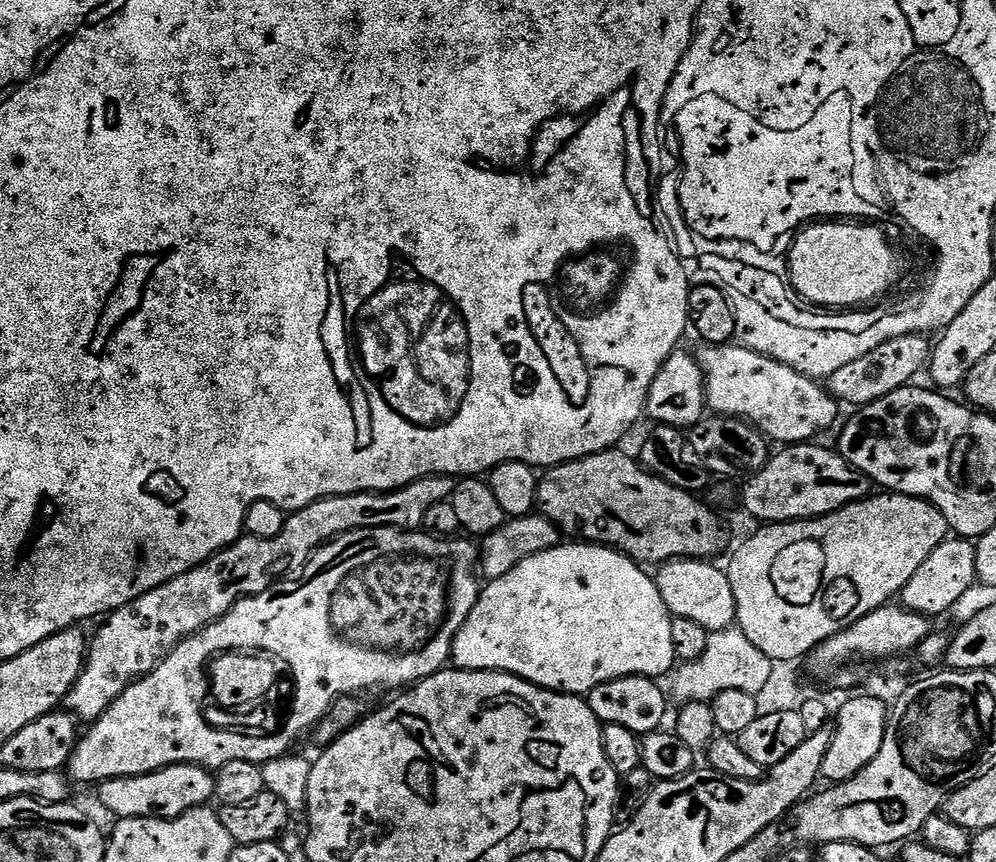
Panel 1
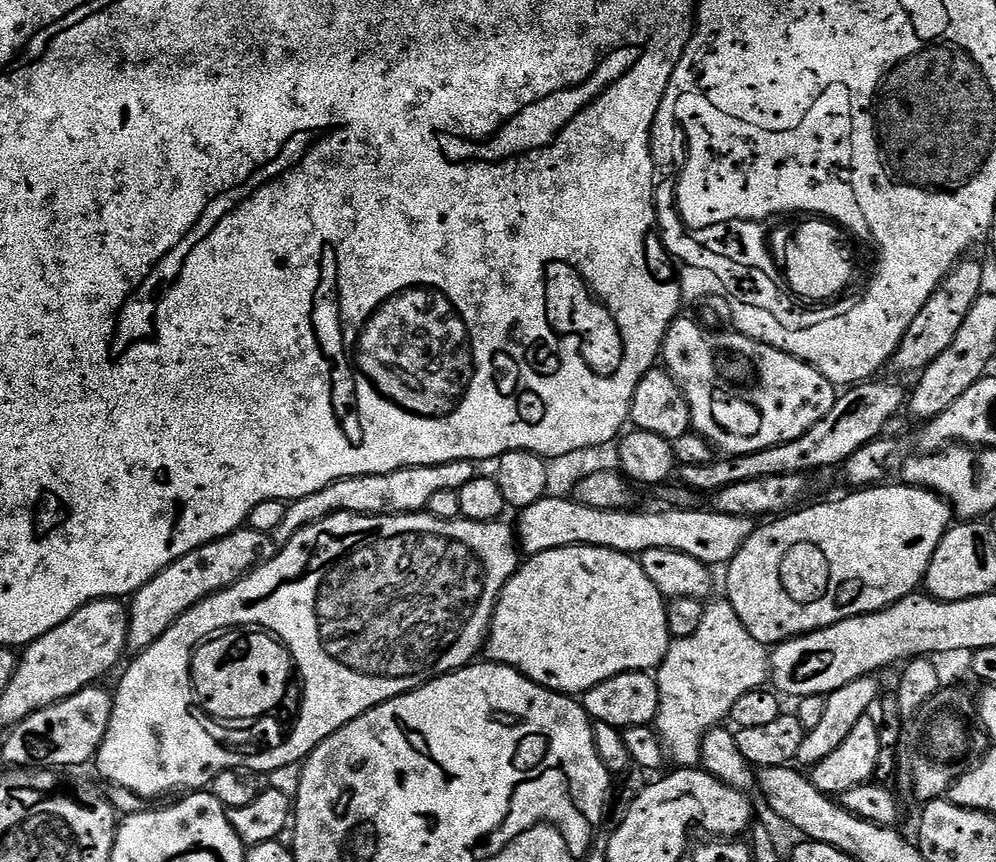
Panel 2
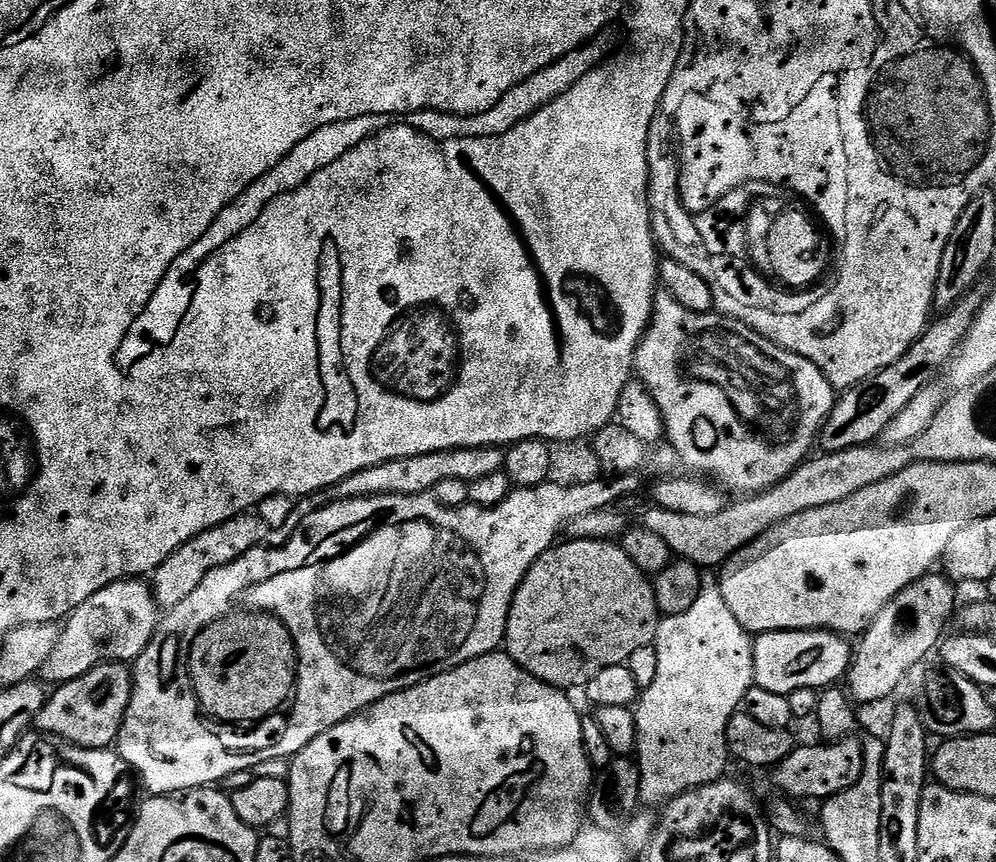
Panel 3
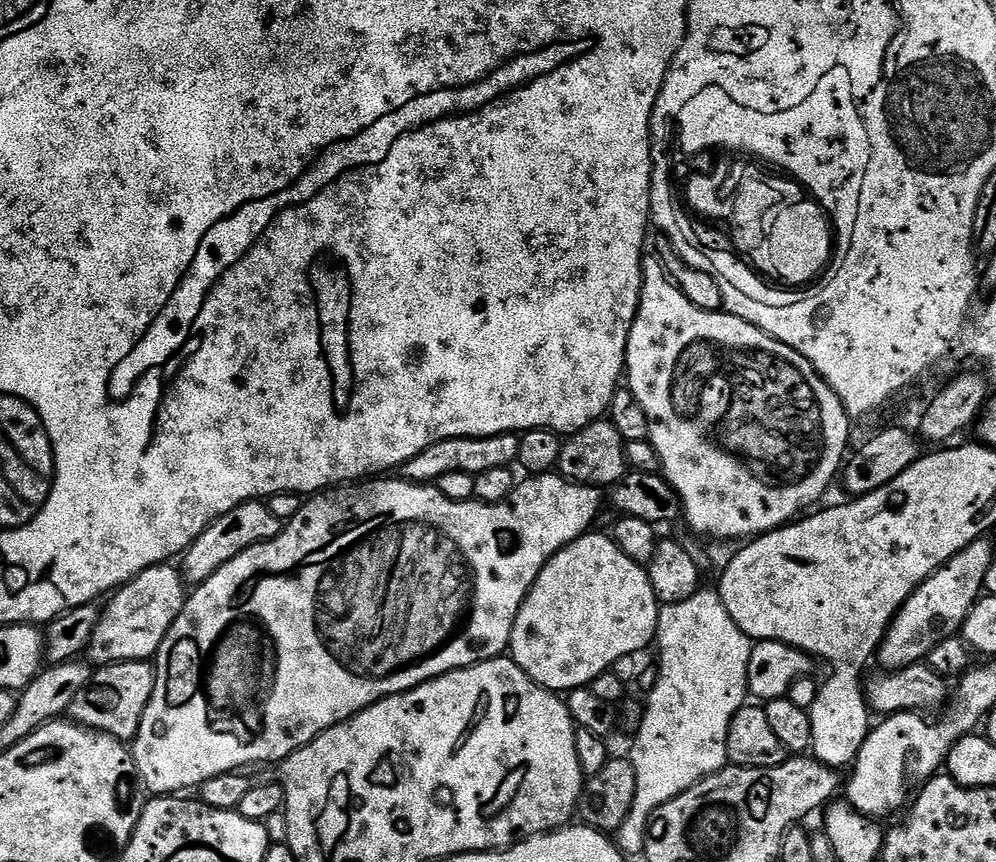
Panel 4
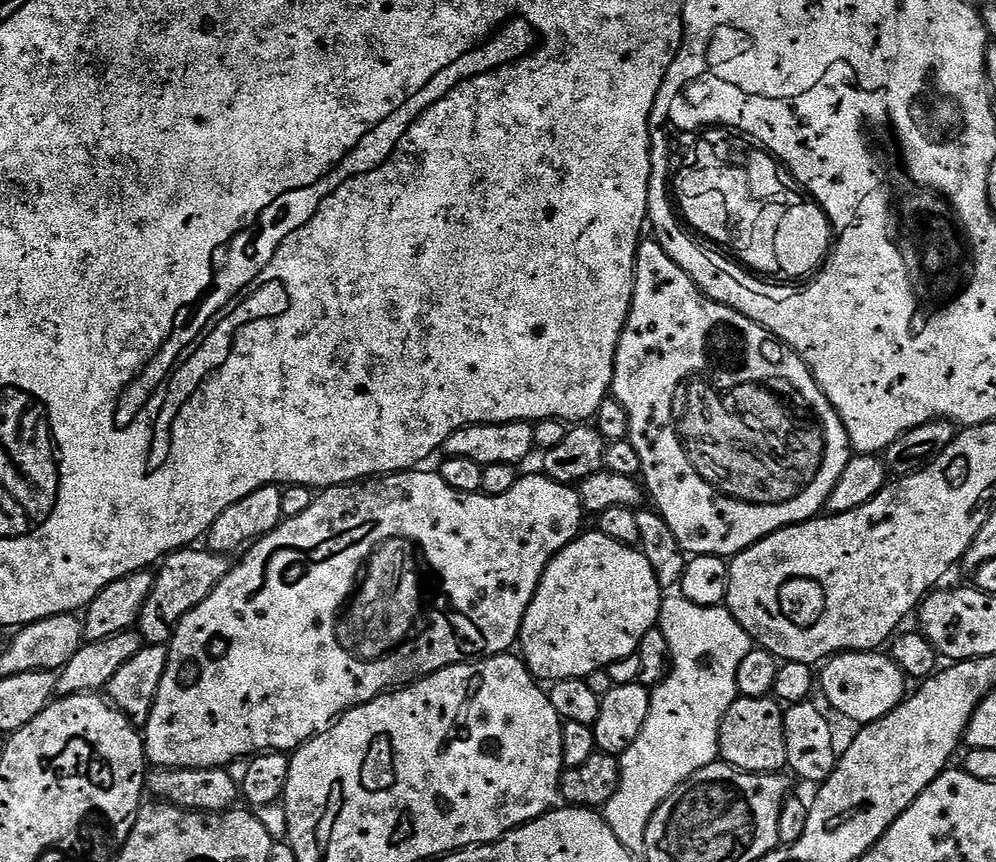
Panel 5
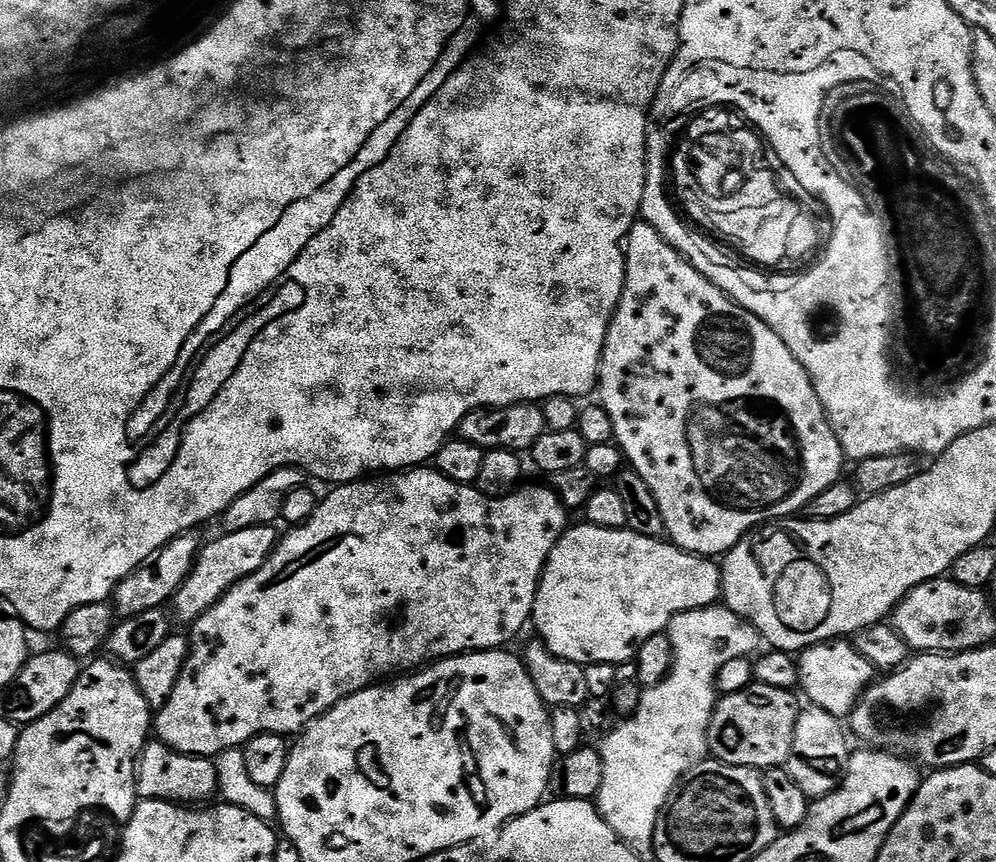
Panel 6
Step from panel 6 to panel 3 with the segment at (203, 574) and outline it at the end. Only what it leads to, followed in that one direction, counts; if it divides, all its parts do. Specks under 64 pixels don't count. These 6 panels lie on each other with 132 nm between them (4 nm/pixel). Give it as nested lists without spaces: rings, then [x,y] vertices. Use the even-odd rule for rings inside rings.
[[[140,578],[119,580],[117,584],[98,590],[98,594],[94,594],[82,606],[75,608],[60,629],[58,646],[54,646],[54,654],[50,654],[46,662],[42,673],[43,679],[48,679],[52,686],[59,686],[82,678],[87,672],[92,672],[101,664],[135,662],[146,650],[162,619],[162,612],[156,607],[156,598],[152,594],[152,589],[144,583],[145,581]]]

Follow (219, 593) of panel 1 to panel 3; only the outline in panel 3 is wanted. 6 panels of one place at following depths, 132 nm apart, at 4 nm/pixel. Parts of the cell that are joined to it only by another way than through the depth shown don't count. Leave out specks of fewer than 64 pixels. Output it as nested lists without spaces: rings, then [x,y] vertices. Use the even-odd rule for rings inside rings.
[[[503,447],[494,448],[452,448],[448,452],[431,452],[410,458],[398,458],[378,466],[370,466],[366,470],[358,470],[350,474],[342,482],[331,489],[333,501],[365,500],[371,496],[422,496],[431,493],[438,482],[445,478],[458,478],[469,482],[478,478],[486,478],[486,474],[494,474],[504,467]],[[313,494],[301,499],[284,528],[271,528],[260,520],[259,515],[245,514],[235,516],[233,520],[227,520],[198,534],[174,554],[170,554],[170,558],[166,558],[166,562],[162,562],[162,566],[156,569],[154,573],[156,581],[151,581],[150,584],[152,594],[156,598],[156,607],[161,610],[178,607],[182,602],[186,602],[186,598],[190,598],[190,594],[194,594],[194,590],[198,590],[198,586],[202,586],[206,574],[232,564],[250,550],[262,547],[280,548],[290,539],[292,533],[298,530],[298,526],[306,517],[317,512],[319,508],[325,508],[329,503],[329,497],[324,494]]]

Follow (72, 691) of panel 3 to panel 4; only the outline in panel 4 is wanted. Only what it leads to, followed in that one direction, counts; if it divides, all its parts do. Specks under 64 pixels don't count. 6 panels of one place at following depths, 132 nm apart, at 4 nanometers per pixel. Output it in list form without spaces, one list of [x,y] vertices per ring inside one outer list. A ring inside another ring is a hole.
[[[126,660],[118,664],[106,664],[93,671],[90,683],[80,691],[68,707],[67,715],[75,723],[94,732],[108,732],[116,740],[131,742],[142,722],[142,714],[150,702],[156,673],[148,662]]]

